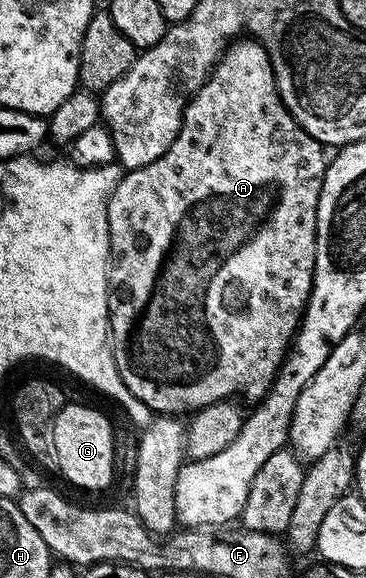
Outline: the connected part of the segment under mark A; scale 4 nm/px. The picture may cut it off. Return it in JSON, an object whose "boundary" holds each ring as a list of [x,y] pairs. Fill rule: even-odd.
{"boundary":[[[238,37],[222,51],[221,58],[213,66],[213,70],[210,71],[205,84],[198,89],[197,94],[185,106],[185,112],[181,118],[181,128],[175,137],[175,141],[171,141],[171,149],[167,149],[167,153],[163,153],[163,157],[151,161],[151,165],[134,167],[122,174],[120,181],[117,182],[115,189],[111,193],[109,204],[107,205],[107,229],[109,230],[109,254],[111,256],[109,265],[109,338],[111,340],[113,356],[115,357],[115,365],[119,369],[119,377],[123,381],[123,385],[127,385],[127,389],[131,389],[134,397],[139,401],[143,401],[143,405],[147,405],[150,412],[156,413],[161,417],[181,417],[184,416],[184,411],[196,413],[201,408],[212,403],[224,403],[237,397],[233,395],[242,395],[245,399],[253,399],[252,401],[260,401],[265,398],[269,387],[273,384],[273,379],[277,376],[278,369],[285,362],[286,354],[293,342],[293,336],[297,334],[297,329],[301,326],[301,316],[305,309],[305,302],[309,300],[309,294],[313,288],[315,249],[317,248],[317,206],[319,205],[319,193],[325,180],[325,169],[327,166],[327,154],[325,155],[325,151],[326,148],[315,137],[308,135],[295,121],[295,117],[291,117],[291,113],[283,105],[281,94],[275,81],[273,66],[264,45],[252,37]]]}

